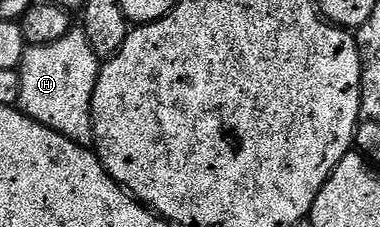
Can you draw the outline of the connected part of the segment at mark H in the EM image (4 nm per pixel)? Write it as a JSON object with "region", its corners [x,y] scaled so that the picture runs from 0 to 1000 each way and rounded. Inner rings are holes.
{"region":[[[189,132],[158,185],[76,198],[53,304],[53,432],[45,471],[74,520],[168,590],[203,634],[247,630],[247,542],[237,515],[242,414],[253,396],[263,264],[245,233],[216,132]]]}

